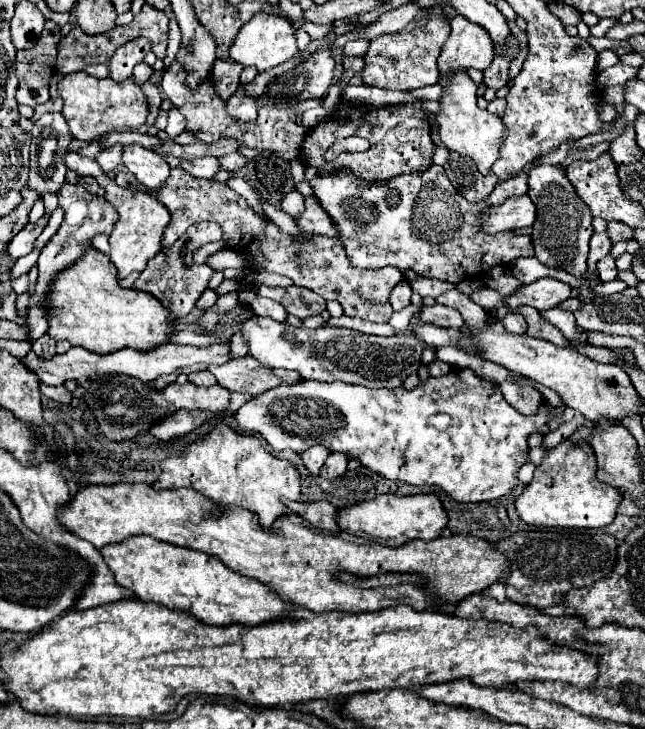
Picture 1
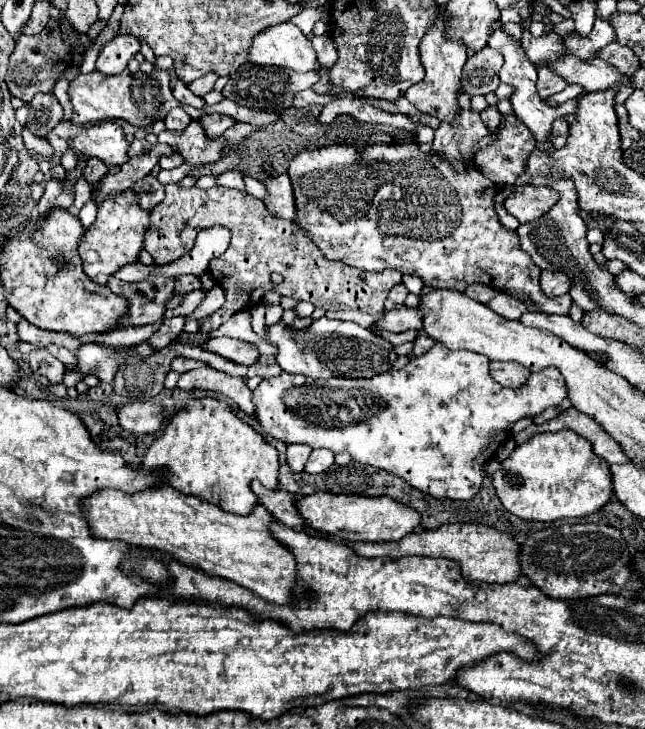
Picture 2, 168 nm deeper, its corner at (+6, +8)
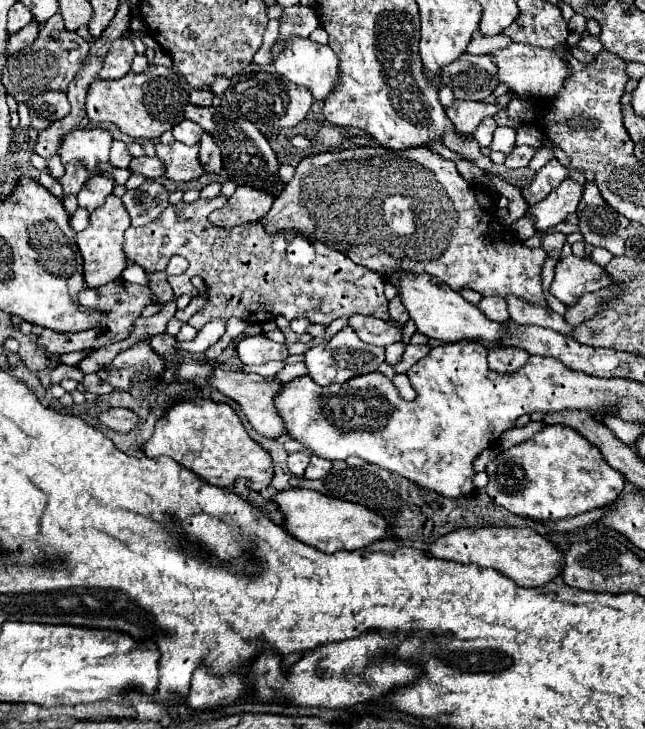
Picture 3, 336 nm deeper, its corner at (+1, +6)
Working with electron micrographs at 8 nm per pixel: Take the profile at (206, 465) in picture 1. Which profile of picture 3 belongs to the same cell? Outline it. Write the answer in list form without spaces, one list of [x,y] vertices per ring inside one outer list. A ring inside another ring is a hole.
[[[198,398],[172,406],[158,420],[154,436],[142,450],[148,458],[166,454],[202,476],[208,484],[220,488],[232,488],[238,478],[248,478],[248,488],[259,492],[268,487],[274,478],[274,462],[270,452],[248,436],[240,416],[224,402]]]

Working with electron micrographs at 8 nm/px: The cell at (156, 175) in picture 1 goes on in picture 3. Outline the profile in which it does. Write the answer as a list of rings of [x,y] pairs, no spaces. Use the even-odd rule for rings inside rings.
[[[82,128],[72,130],[60,148],[60,160],[62,164],[68,164],[72,160],[82,162],[88,170],[96,170],[98,164],[110,162],[110,146],[114,138],[112,132],[106,128]]]

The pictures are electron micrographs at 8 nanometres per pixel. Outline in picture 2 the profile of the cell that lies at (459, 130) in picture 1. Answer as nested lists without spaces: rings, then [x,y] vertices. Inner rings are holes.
[[[439,10],[431,30],[421,38],[419,44],[419,56],[421,64],[425,68],[425,78],[423,82],[415,84],[411,90],[407,90],[407,100],[419,108],[421,112],[437,114],[439,120],[451,120],[457,114],[457,96],[461,92],[461,70],[463,64],[467,62],[467,46],[461,40],[451,40],[447,38],[447,16],[443,10]]]

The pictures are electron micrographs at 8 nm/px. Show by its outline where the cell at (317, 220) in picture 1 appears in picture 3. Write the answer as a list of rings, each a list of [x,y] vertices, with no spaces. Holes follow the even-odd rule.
[[[238,186],[236,194],[228,198],[228,204],[210,214],[210,222],[216,226],[232,228],[244,222],[254,222],[266,216],[274,202],[274,196],[254,186]]]

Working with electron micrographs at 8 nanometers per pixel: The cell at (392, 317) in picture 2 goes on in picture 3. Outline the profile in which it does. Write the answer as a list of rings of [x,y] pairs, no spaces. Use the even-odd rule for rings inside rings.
[[[352,316],[350,326],[360,336],[360,340],[374,346],[388,346],[402,340],[402,330],[392,320],[380,320],[372,316]]]

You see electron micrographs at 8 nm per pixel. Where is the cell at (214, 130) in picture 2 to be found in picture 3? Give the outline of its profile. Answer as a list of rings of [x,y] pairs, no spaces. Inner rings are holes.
[[[204,132],[202,140],[200,140],[200,162],[206,172],[220,172],[222,170],[220,148],[218,148],[218,144],[214,144],[214,140],[212,140],[212,136],[208,136],[208,132]]]

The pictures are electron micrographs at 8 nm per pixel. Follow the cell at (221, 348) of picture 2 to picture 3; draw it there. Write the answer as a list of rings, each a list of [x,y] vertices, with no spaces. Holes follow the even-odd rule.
[[[264,334],[248,336],[236,346],[238,358],[242,364],[266,364],[270,360],[286,360],[288,352],[284,344],[276,344],[268,340]]]

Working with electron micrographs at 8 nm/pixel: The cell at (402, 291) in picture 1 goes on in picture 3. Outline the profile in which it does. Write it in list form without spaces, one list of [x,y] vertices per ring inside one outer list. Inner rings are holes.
[[[394,296],[390,300],[390,318],[396,320],[396,322],[406,322],[408,320],[408,312],[406,312],[400,296]]]

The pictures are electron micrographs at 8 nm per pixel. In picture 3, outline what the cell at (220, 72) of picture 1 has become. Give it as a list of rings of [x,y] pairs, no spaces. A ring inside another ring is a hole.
[[[192,90],[190,92],[190,102],[198,104],[198,106],[210,106],[214,100],[212,90]]]

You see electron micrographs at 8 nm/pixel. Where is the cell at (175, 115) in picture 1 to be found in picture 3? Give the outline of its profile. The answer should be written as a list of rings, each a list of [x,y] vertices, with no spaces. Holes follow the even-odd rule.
[[[186,118],[180,124],[176,124],[176,128],[172,128],[172,134],[178,142],[184,142],[184,144],[198,144],[202,138],[200,126],[192,120],[186,120]]]

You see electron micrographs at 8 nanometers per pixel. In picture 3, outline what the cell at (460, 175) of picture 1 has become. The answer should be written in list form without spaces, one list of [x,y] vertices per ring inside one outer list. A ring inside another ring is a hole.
[[[456,100],[454,106],[446,108],[446,116],[454,124],[458,134],[472,134],[480,122],[488,116],[494,116],[500,108],[496,104],[486,104],[486,102],[466,102],[466,100]]]

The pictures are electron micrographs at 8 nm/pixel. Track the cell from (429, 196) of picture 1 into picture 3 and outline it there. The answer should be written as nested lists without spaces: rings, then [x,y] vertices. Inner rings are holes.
[[[354,146],[354,148],[338,148],[338,150],[328,150],[328,152],[316,152],[316,154],[308,154],[306,158],[302,158],[296,166],[294,178],[290,182],[284,184],[280,196],[274,200],[270,212],[260,220],[266,228],[266,232],[282,232],[282,230],[290,230],[290,232],[298,232],[306,238],[316,238],[328,246],[334,246],[338,252],[346,254],[352,262],[366,266],[374,272],[380,274],[388,274],[392,278],[402,276],[404,272],[412,272],[412,274],[430,274],[436,276],[440,282],[448,284],[452,290],[462,290],[462,288],[470,288],[480,292],[482,296],[520,296],[522,300],[528,300],[530,304],[536,306],[546,306],[548,302],[544,298],[542,292],[542,264],[546,260],[546,252],[542,248],[528,248],[524,246],[524,242],[516,240],[516,236],[510,230],[494,230],[494,216],[484,210],[478,202],[476,202],[476,188],[474,184],[470,184],[468,180],[462,178],[462,174],[458,172],[456,164],[452,160],[444,160],[440,154],[428,150],[428,148],[406,148],[406,150],[392,150],[392,148],[384,148],[384,146]]]

